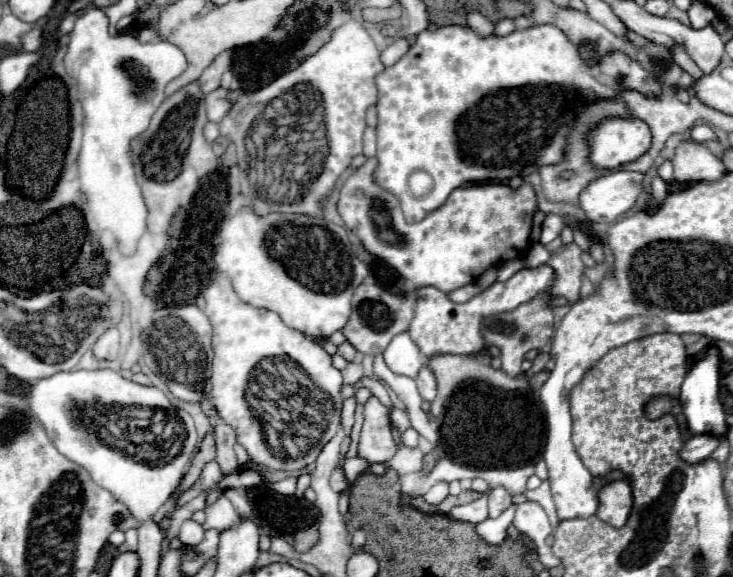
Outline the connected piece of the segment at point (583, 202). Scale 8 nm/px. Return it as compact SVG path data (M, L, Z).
M612 171L598 177L580 195L580 207L592 223L612 223L630 211L644 191L644 175L638 171Z

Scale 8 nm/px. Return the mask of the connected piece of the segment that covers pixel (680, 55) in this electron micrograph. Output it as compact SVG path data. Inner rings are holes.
M676 47L674 51L672 51L672 59L686 71L686 73L690 73L694 79L700 79L702 77L702 71L696 67L696 63L682 51L682 47Z

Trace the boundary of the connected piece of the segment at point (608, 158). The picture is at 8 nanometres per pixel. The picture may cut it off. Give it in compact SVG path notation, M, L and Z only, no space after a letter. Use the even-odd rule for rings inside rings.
M634 115L628 117L606 117L602 121L598 121L590 133L588 133L588 147L590 147L590 165L596 169L616 169L622 167L630 161L636 161L638 157L642 157L652 143L652 133L648 129L648 125Z

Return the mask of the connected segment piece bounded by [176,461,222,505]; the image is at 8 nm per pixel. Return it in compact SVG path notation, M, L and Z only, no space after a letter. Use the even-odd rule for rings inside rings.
M210 461L210 463L204 467L204 471L202 471L198 483L196 483L190 491L186 491L186 495L182 495L182 499L178 499L176 505L182 505L182 503L186 503L186 501L198 497L198 495L204 493L204 491L214 489L214 485L218 485L220 481L222 481L222 473L220 473L218 463L216 463L216 461Z

